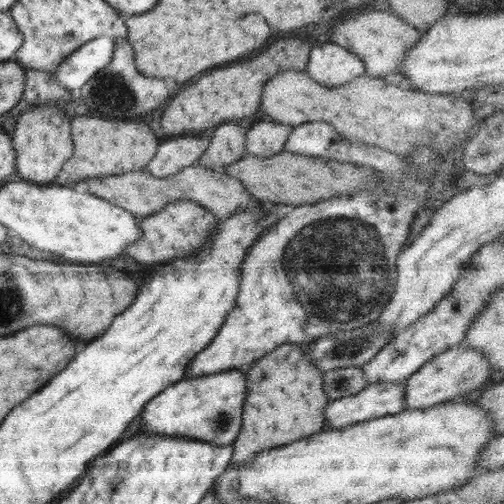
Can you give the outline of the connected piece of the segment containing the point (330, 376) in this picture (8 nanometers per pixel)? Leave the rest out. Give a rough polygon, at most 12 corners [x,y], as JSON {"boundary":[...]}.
{"boundary":[[361,367],[323,373],[329,400],[368,386]]}

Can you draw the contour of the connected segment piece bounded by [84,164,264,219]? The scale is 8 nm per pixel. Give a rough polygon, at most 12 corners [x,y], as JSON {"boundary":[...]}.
{"boundary":[[199,164],[88,178],[90,194],[137,218],[192,200],[217,219],[264,214],[240,180]]}

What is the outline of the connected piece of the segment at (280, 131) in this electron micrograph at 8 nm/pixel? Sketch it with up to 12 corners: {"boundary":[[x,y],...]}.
{"boundary":[[260,121],[246,132],[245,154],[282,152],[292,125]]}

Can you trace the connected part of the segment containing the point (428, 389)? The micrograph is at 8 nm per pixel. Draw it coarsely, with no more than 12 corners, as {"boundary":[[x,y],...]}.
{"boundary":[[460,345],[405,379],[403,411],[476,390],[492,374]]}

